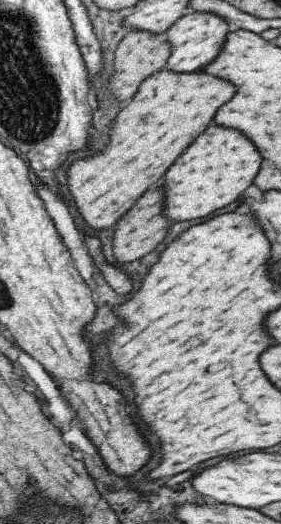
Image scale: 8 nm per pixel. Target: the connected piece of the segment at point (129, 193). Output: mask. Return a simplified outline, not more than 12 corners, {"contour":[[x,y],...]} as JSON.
{"contour":[[163,68],[74,160],[86,225],[113,227],[234,95]]}

